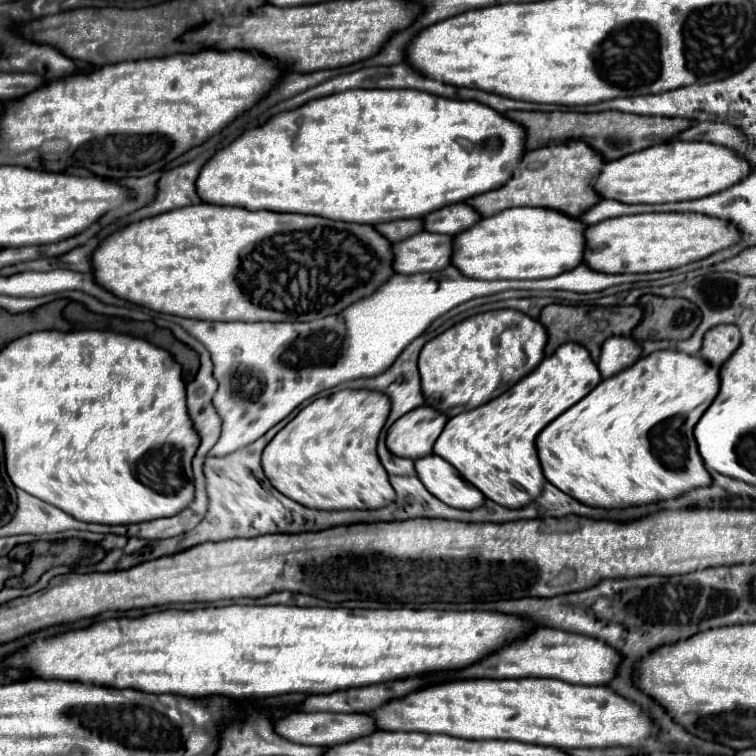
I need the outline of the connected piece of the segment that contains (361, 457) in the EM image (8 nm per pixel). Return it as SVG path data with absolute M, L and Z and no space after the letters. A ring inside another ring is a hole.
M341 390L327 398L317 398L305 406L263 450L263 472L267 480L287 498L315 510L375 510L395 500L389 474L377 456L377 438L389 416L391 402L375 390Z

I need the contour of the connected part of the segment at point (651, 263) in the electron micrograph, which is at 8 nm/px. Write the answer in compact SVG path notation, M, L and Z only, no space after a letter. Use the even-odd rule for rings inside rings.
M637 214L609 218L587 232L587 268L603 274L647 274L673 270L711 256L739 240L739 232L725 220L701 214Z

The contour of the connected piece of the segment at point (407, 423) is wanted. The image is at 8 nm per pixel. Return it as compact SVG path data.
M429 406L415 408L401 416L387 430L387 448L399 458L423 458L433 452L433 444L447 424L447 416Z

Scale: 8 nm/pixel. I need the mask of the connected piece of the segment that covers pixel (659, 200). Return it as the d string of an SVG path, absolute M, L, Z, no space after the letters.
M675 140L605 162L595 178L595 188L599 188L599 196L603 196L603 200L617 200L623 204L665 204L695 200L711 196L711 192L727 190L749 172L751 166L725 146Z

